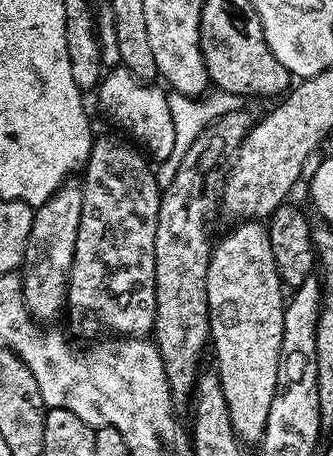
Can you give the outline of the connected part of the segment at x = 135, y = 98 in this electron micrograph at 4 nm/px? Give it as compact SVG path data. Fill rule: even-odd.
M123 66L103 75L96 94L105 116L118 128L128 130L141 149L144 149L155 161L165 160L174 150L174 120L170 118L168 97L156 86L137 79Z

